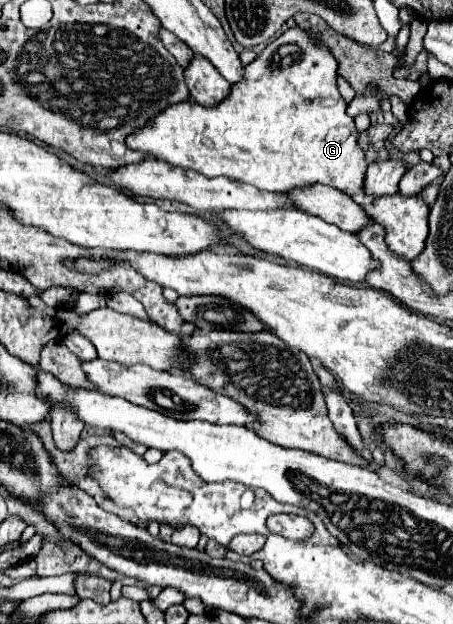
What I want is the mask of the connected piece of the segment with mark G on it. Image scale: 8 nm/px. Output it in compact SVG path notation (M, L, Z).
M297 27L287 29L279 39L271 41L261 55L245 65L243 79L231 85L231 93L215 107L199 105L197 101L181 101L165 107L153 119L149 119L141 129L127 137L127 145L141 153L147 153L169 165L179 165L183 169L193 169L205 177L225 175L241 183L249 183L263 191L279 191L293 187L305 187L309 183L325 183L347 191L373 219L385 227L387 247L411 263L425 245L427 237L427 217L429 207L421 197L393 197L373 199L363 193L363 173L367 169L363 151L357 145L357 133L353 119L345 113L347 103L337 91L337 61L331 57L329 49L315 47L309 35Z

